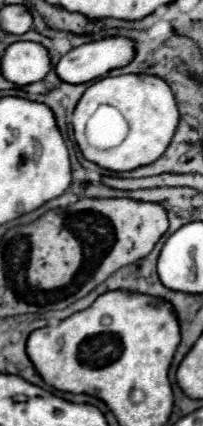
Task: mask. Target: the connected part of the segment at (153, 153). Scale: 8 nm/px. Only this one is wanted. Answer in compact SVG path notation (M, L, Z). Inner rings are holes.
M124 74L124 76L106 76L96 80L80 98L74 110L72 126L74 126L76 142L86 160L96 162L98 166L114 170L114 172L124 172L124 170L134 170L138 166L146 166L158 160L168 148L176 132L178 120L180 120L180 114L178 114L174 92L170 90L168 84L164 84L164 80L160 80L160 76ZM100 104L112 104L114 108L120 108L120 112L124 112L124 118L128 120L128 140L124 140L120 148L100 150L100 148L92 148L88 140L84 140L84 124L88 122L88 116L92 116L92 112L96 112Z

